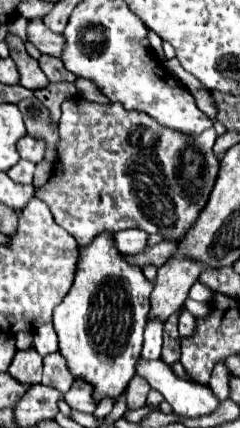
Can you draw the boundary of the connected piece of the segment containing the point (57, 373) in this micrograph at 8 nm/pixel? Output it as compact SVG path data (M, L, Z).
M50 353L48 357L44 357L42 383L48 385L48 387L58 389L60 393L66 393L72 387L74 377L68 373L68 367L64 365L64 361L62 361L62 357L58 353Z

